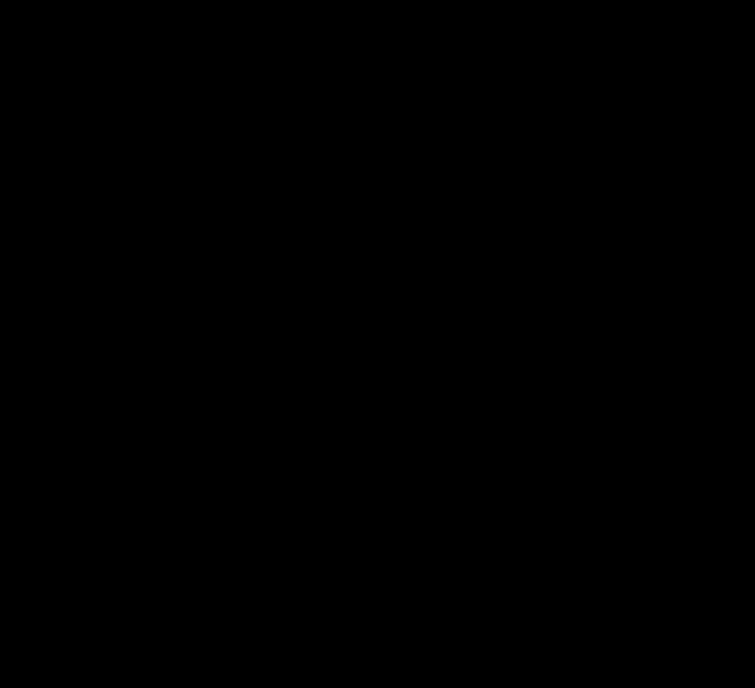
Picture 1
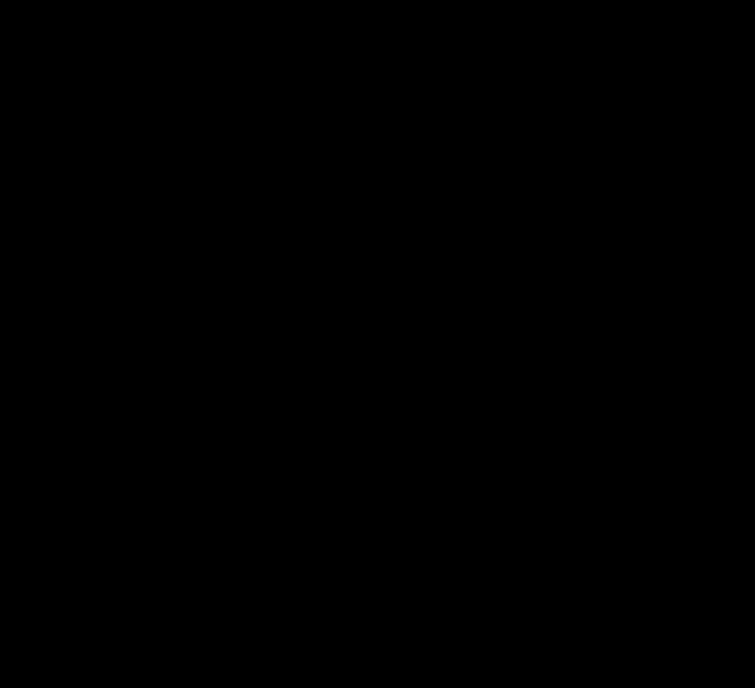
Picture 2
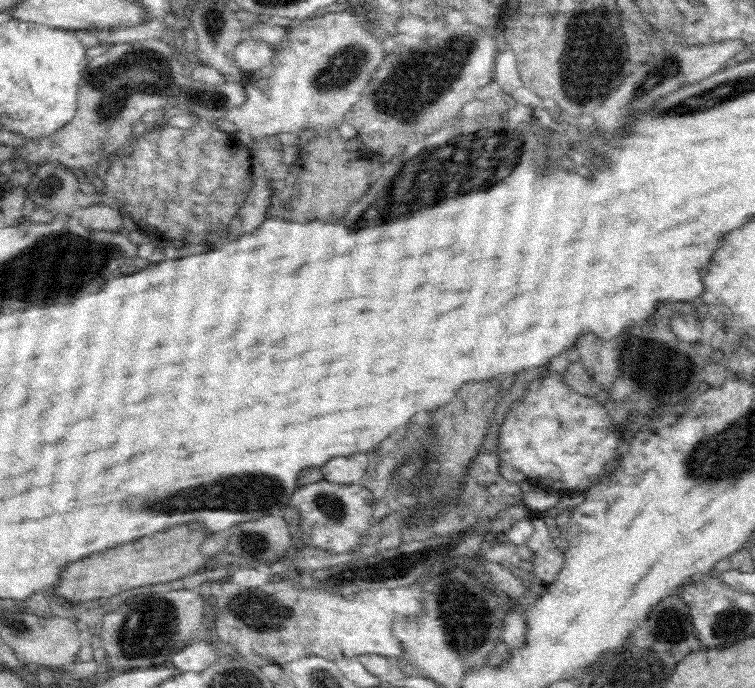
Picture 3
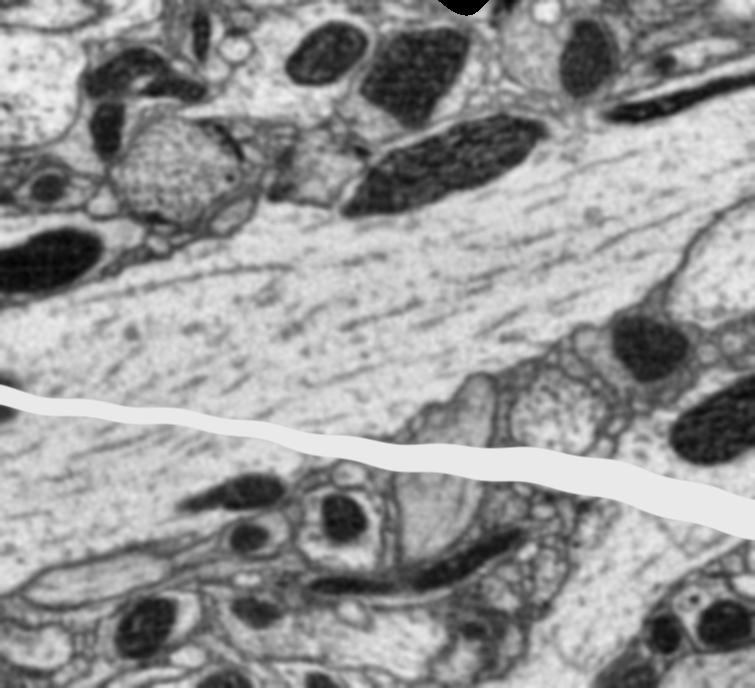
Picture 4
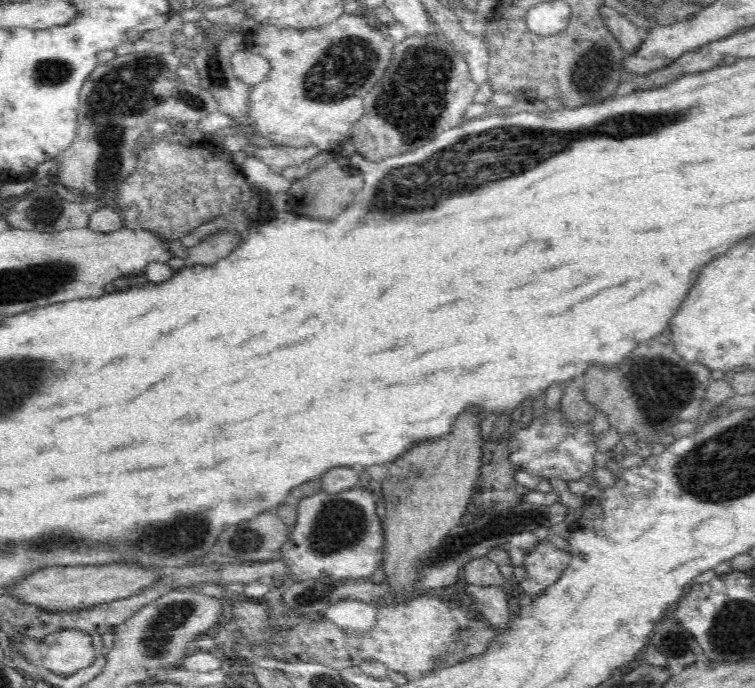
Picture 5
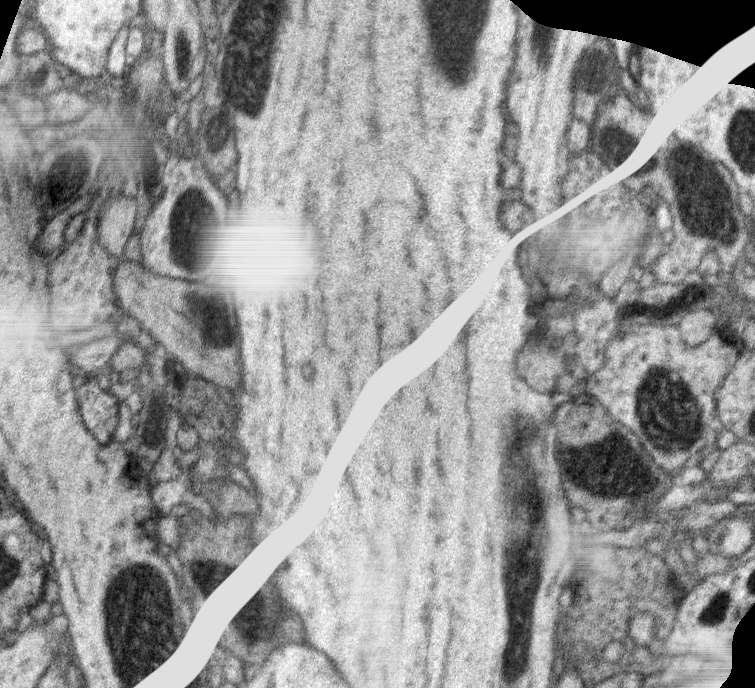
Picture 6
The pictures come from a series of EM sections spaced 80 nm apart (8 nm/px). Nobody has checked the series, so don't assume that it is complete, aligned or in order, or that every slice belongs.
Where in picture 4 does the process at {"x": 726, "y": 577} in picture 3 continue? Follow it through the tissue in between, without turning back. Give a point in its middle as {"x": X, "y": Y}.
{"x": 750, "y": 585}

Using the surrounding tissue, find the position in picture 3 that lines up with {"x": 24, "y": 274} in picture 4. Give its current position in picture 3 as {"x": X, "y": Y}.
{"x": 21, "y": 288}

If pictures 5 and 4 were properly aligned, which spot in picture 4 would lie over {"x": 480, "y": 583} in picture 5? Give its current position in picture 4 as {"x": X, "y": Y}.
{"x": 490, "y": 603}

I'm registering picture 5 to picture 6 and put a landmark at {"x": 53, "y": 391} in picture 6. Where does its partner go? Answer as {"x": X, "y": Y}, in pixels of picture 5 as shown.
{"x": 540, "y": 624}

